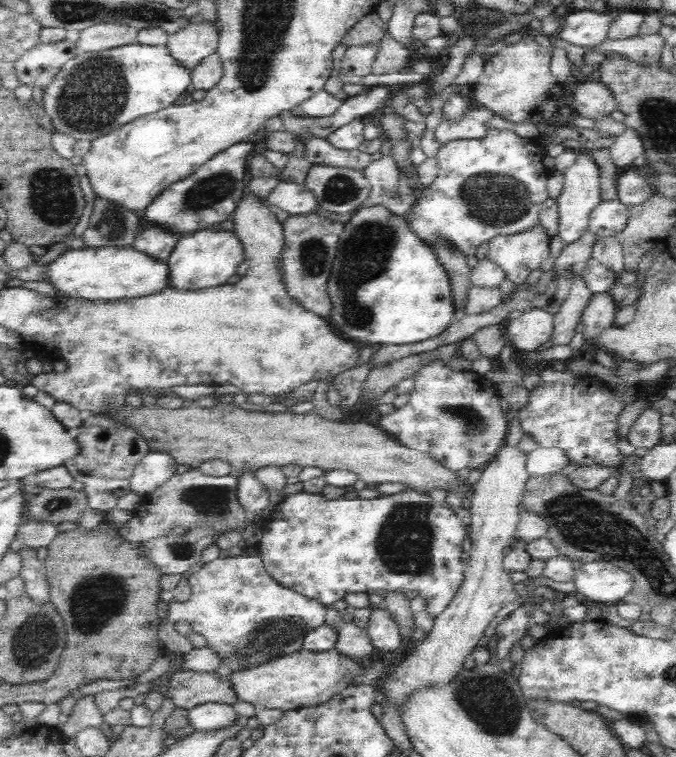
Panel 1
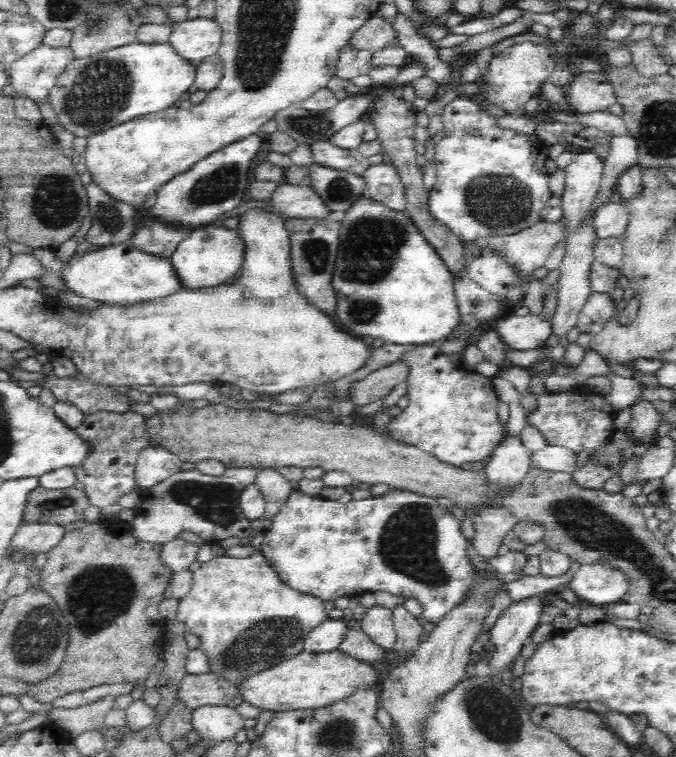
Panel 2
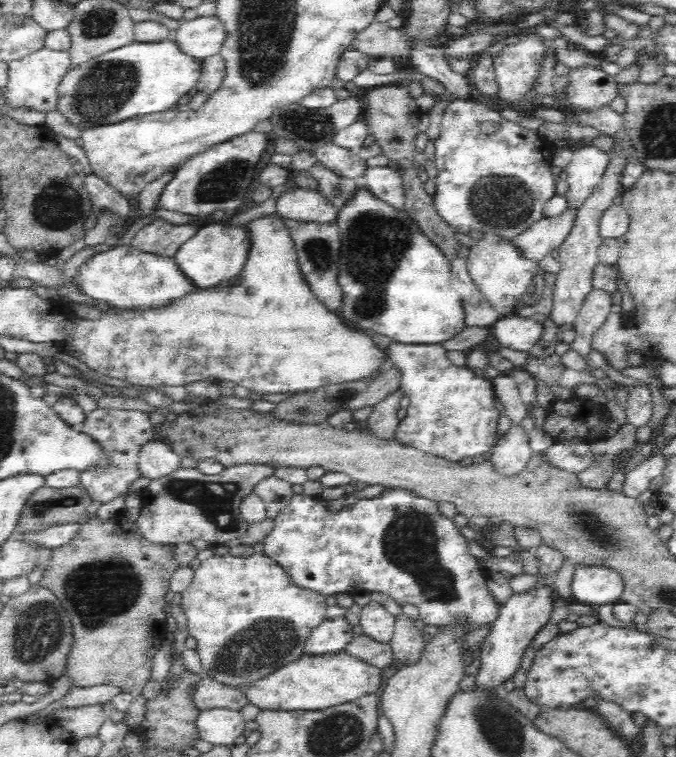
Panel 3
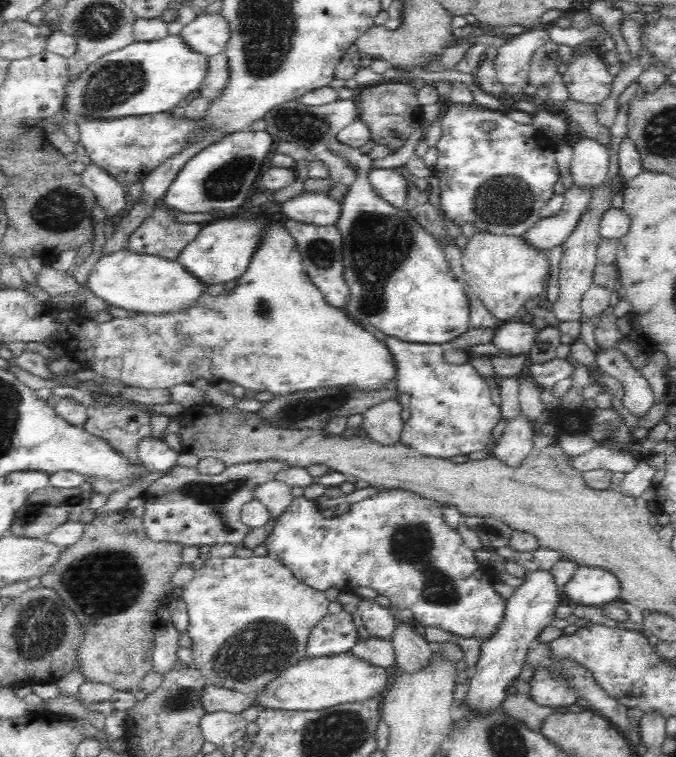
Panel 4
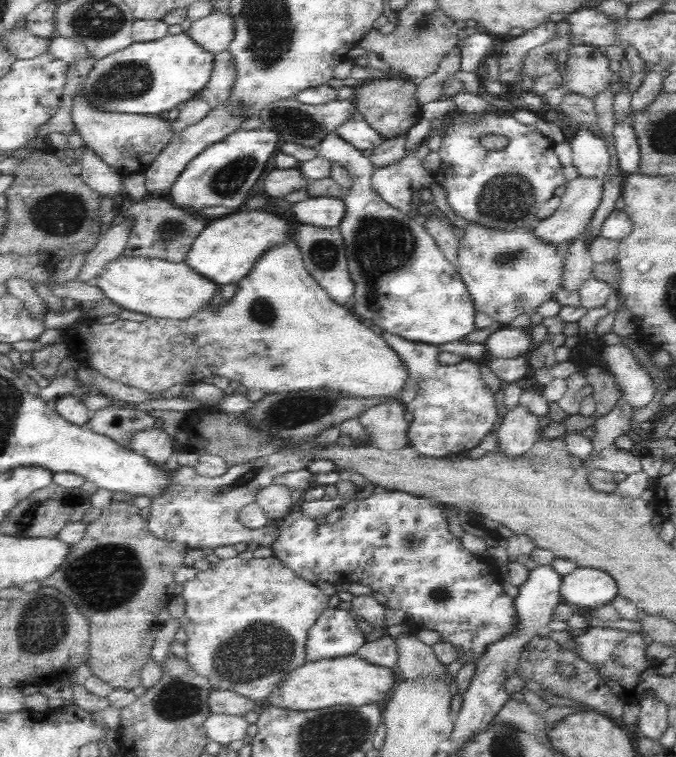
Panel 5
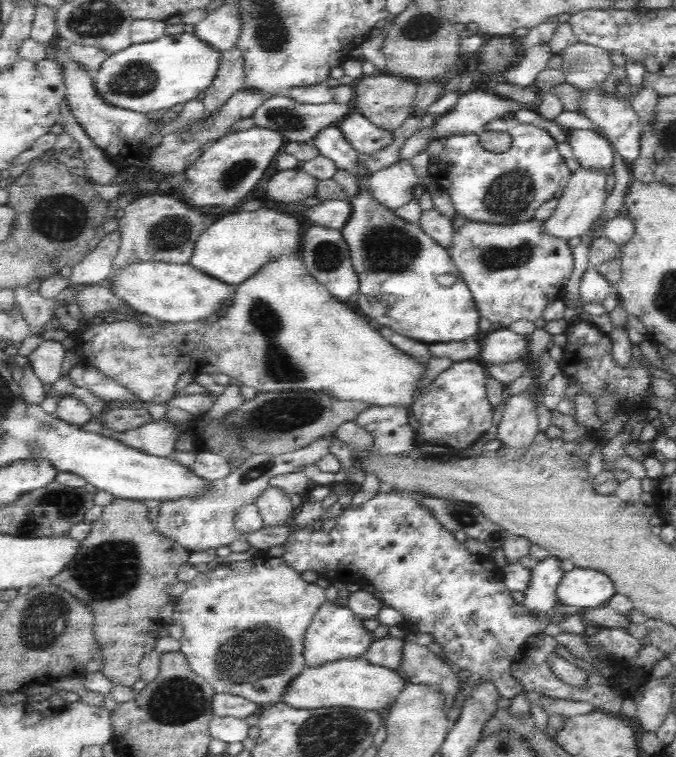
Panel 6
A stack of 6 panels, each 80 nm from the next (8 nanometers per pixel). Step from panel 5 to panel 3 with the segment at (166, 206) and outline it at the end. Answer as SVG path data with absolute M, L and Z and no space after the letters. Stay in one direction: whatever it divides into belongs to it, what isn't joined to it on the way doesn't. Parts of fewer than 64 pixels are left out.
M154 218L138 231L131 246L142 252L172 259L190 238L198 232L196 226L176 226L162 218Z

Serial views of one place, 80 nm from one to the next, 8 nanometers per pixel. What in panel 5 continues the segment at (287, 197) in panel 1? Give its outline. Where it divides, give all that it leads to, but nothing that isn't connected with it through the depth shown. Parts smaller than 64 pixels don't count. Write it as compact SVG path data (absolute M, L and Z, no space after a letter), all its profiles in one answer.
M310 197L293 207L294 214L303 225L319 228L339 228L346 214L343 199Z

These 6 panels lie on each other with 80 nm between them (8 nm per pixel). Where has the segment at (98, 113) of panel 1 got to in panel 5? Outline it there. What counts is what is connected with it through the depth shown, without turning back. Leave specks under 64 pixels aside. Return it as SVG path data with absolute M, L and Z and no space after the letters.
M168 33L160 40L133 42L128 48L99 59L85 78L83 86L86 89L86 97L90 97L102 111L164 115L176 109L179 104L195 99L197 94L206 88L213 68L214 54L196 44L187 33Z

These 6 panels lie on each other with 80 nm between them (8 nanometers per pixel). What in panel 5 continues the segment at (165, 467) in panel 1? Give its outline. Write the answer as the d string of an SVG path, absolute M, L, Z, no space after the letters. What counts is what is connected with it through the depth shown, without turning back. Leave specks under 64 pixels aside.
M152 426L134 432L128 438L128 447L148 460L153 460L154 464L164 464L172 456L174 442L163 427Z

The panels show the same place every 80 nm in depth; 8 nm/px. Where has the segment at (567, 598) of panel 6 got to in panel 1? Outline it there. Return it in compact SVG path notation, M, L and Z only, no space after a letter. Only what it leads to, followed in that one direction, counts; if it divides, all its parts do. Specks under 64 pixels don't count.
M600 559L583 564L573 582L581 601L606 607L618 604L631 592L633 577L618 565Z

